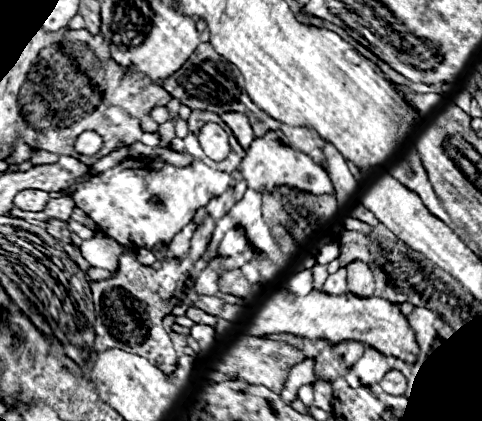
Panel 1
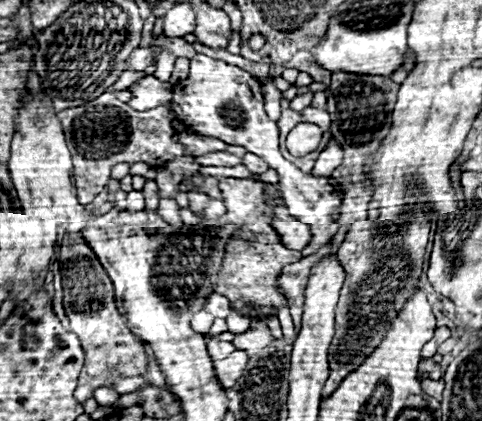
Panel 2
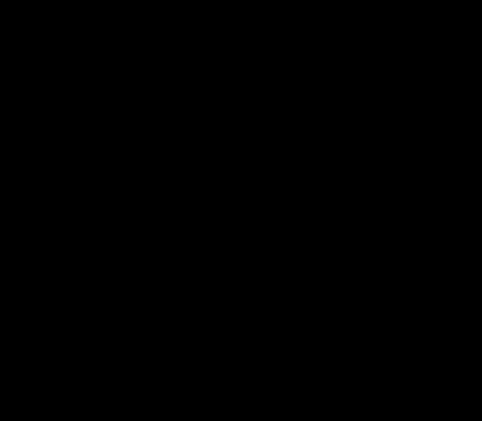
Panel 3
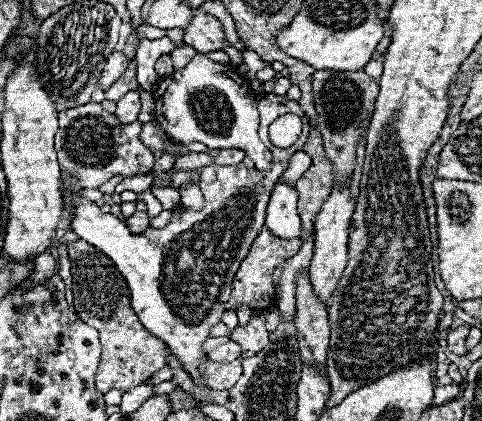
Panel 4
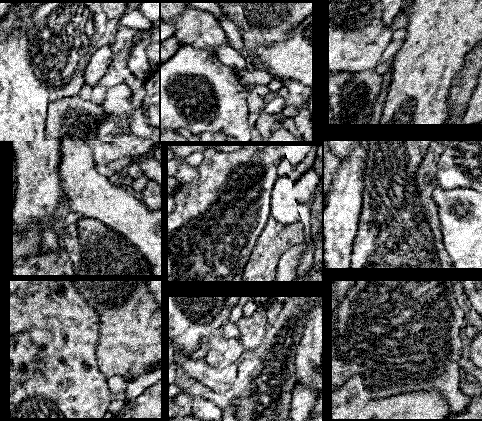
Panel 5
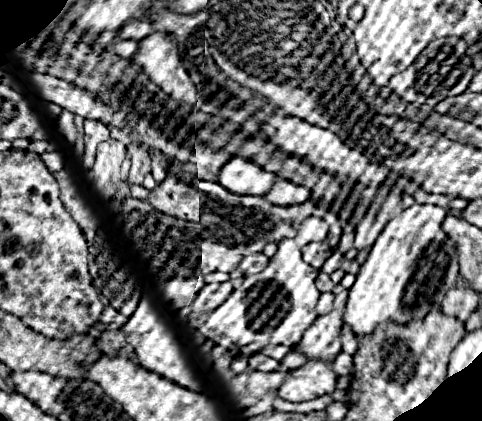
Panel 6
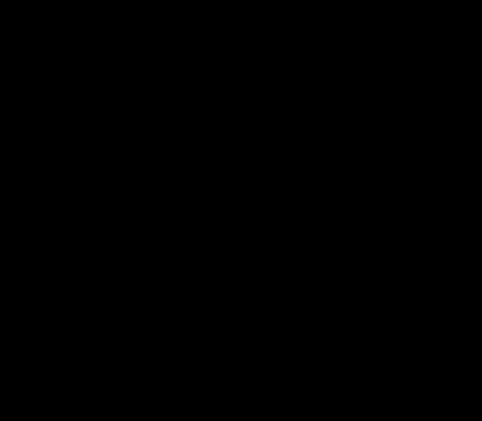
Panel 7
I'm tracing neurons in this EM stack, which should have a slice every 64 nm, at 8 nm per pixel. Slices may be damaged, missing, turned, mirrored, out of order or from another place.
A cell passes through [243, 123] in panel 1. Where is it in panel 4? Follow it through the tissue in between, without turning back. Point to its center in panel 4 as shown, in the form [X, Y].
[299, 162]

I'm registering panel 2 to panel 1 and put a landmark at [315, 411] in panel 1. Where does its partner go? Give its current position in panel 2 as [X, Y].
[89, 405]

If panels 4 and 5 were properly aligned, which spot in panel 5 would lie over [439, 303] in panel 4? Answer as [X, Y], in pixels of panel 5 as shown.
[457, 318]

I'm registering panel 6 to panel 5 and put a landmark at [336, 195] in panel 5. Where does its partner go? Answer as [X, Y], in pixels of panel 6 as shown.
[305, 149]

